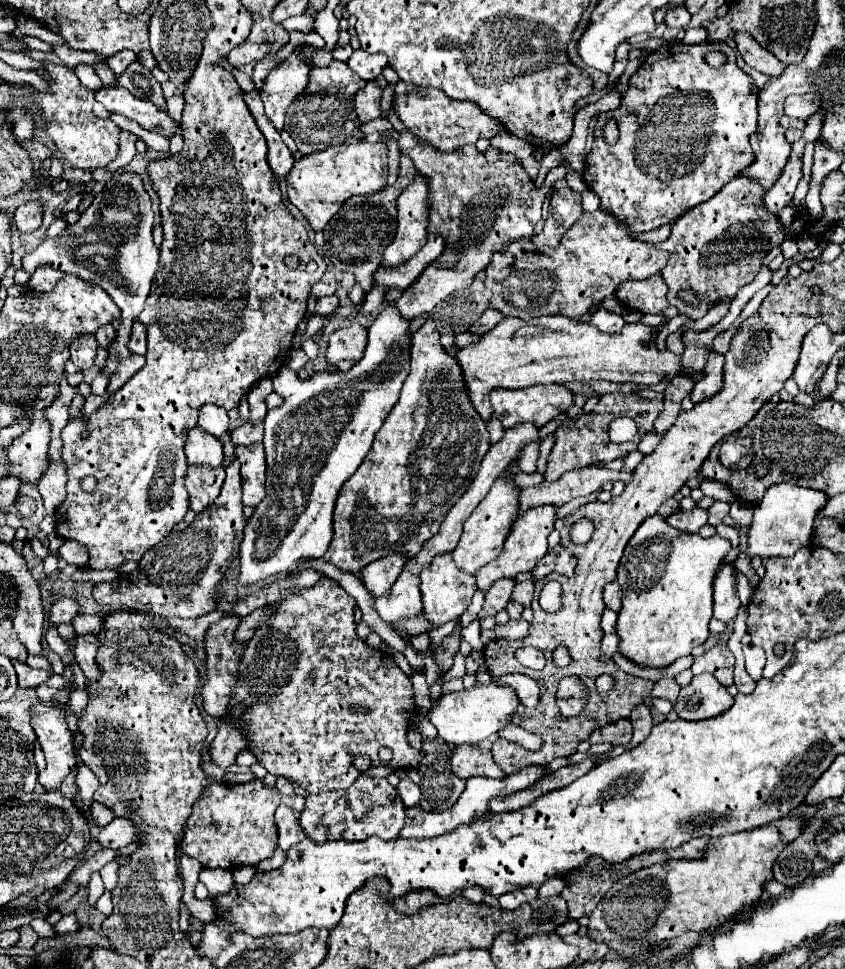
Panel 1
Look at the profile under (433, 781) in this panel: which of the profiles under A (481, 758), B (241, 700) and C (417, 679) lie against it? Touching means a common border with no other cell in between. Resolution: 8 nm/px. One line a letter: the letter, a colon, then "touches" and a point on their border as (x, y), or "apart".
A: touches (452, 768)
B: touches (422, 760)
C: apart

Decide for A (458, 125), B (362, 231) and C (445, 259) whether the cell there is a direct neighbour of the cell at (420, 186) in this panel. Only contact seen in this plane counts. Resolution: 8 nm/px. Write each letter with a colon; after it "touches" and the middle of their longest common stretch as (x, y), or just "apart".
A: apart
B: touches (396, 216)
C: touches (428, 198)

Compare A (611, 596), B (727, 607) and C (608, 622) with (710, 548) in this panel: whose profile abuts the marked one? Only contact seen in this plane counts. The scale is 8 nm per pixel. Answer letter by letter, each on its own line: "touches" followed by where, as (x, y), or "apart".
A: touches (622, 593)
B: touches (714, 582)
C: touches (616, 622)

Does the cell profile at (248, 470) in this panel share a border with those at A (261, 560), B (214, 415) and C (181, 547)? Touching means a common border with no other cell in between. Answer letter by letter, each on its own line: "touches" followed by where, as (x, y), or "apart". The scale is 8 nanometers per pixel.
A: touches (265, 475)
B: apart
C: touches (241, 481)

